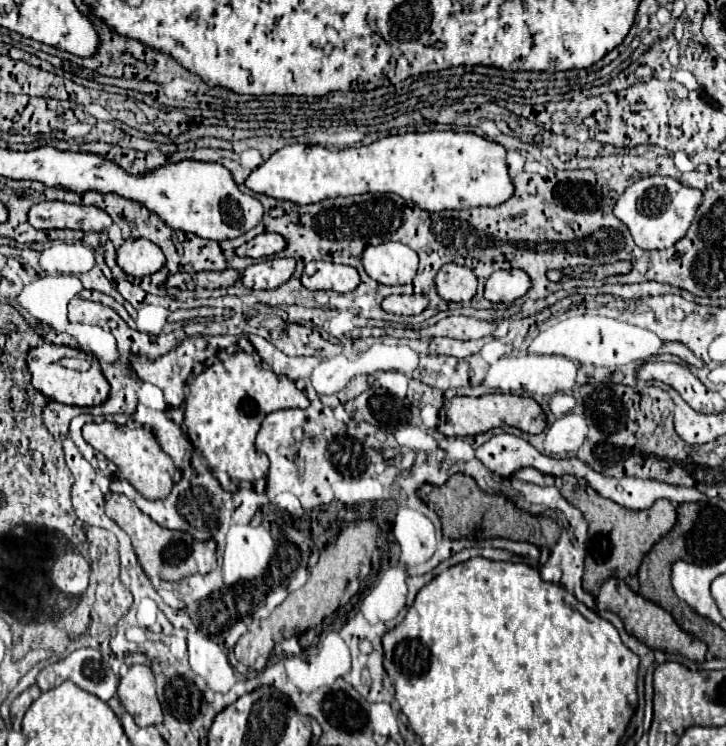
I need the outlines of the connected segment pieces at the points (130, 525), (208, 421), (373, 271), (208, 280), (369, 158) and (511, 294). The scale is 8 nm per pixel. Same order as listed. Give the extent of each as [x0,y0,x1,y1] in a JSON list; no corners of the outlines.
[[105,494,197,582],[183,352,307,482],[363,242,417,284],[193,270,239,288],[245,132,513,212],[485,268,531,304]]

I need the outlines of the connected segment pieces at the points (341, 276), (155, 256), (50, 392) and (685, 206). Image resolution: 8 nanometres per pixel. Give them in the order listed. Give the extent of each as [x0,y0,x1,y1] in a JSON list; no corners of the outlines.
[[301,262,359,292],[117,238,165,276],[27,342,109,406],[613,176,703,250]]

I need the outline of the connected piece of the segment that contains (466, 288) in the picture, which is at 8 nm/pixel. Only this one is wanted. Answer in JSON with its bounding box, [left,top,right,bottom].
[435,262,477,302]

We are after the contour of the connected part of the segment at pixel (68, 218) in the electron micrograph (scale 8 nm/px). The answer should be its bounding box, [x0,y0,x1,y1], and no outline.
[29,200,111,232]

